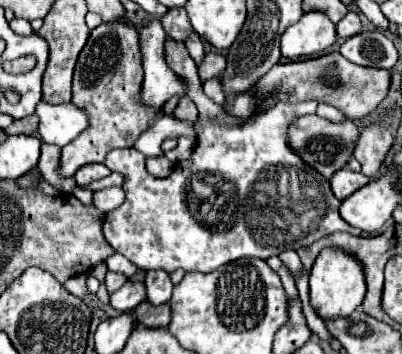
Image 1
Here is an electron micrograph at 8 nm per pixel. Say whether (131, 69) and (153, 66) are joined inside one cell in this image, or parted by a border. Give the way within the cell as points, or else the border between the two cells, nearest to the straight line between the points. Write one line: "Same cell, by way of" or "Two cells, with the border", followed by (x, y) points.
Two cells, with the border (139, 30), (140, 51), (143, 69), (143, 85), (140, 100), (142, 103), (144, 103), (144, 105), (161, 108)

